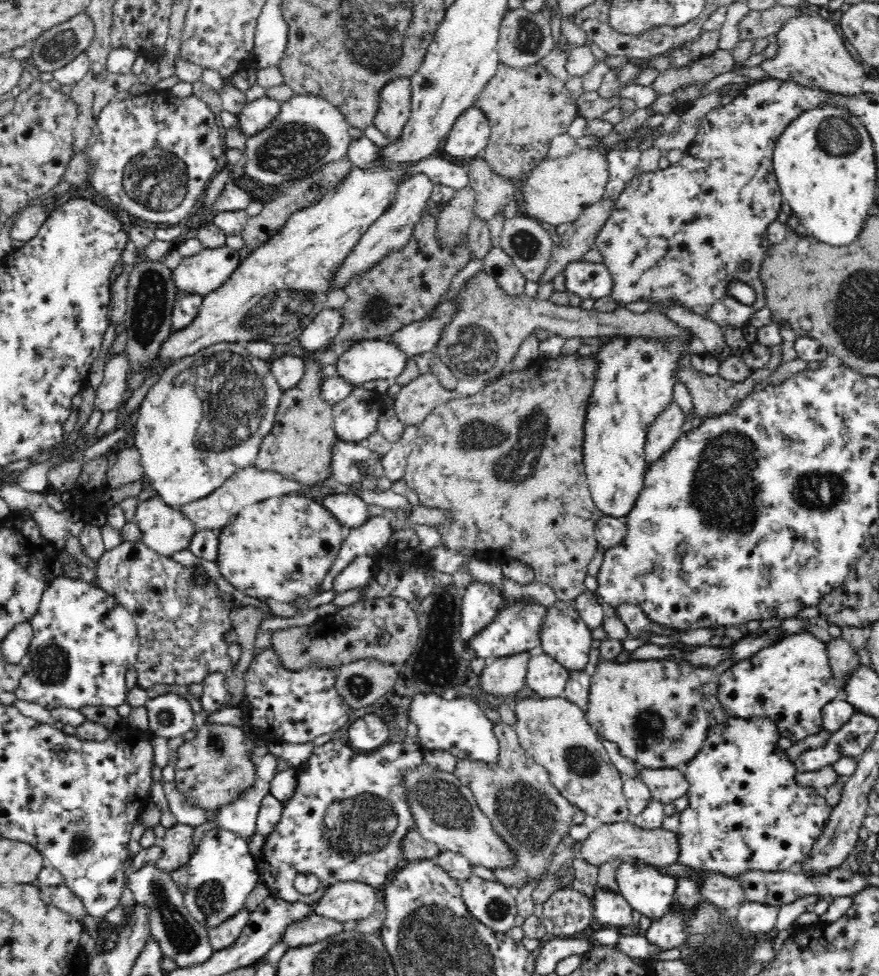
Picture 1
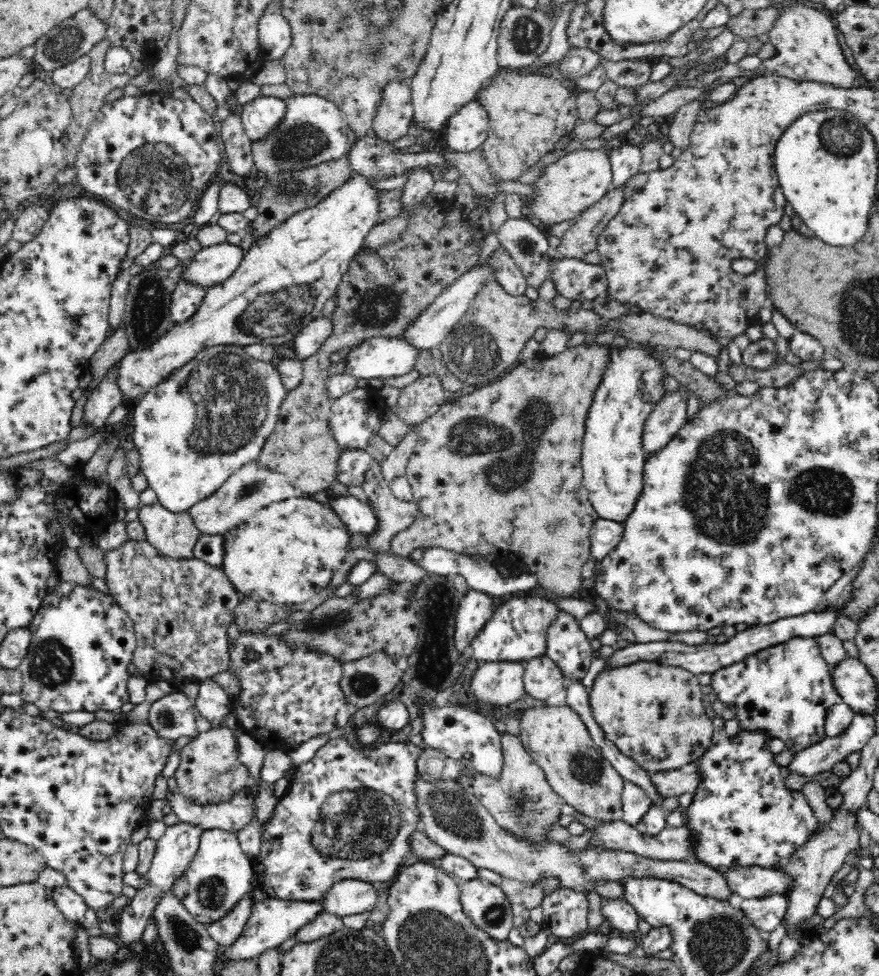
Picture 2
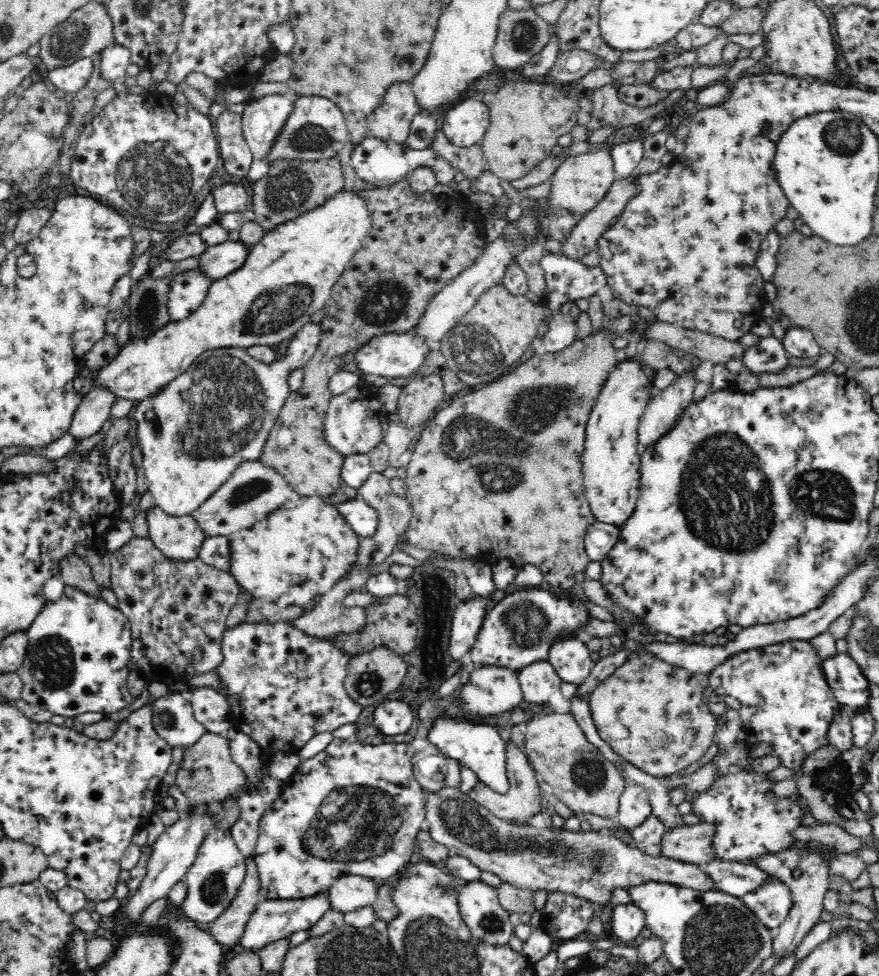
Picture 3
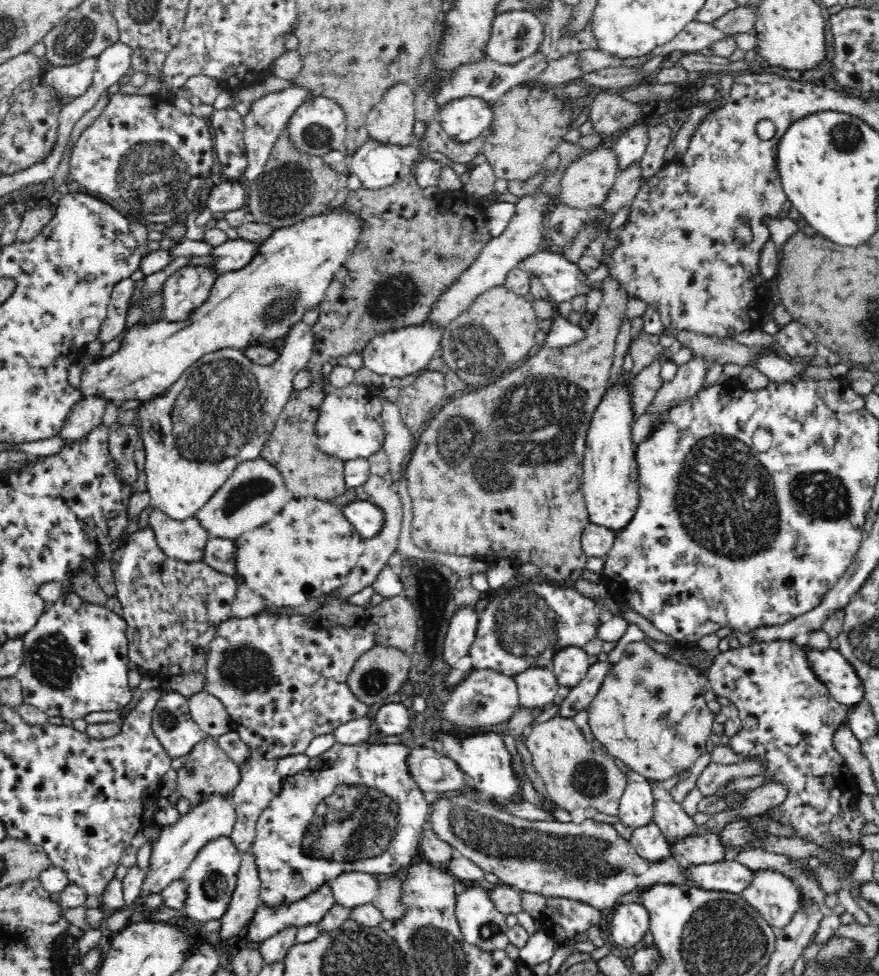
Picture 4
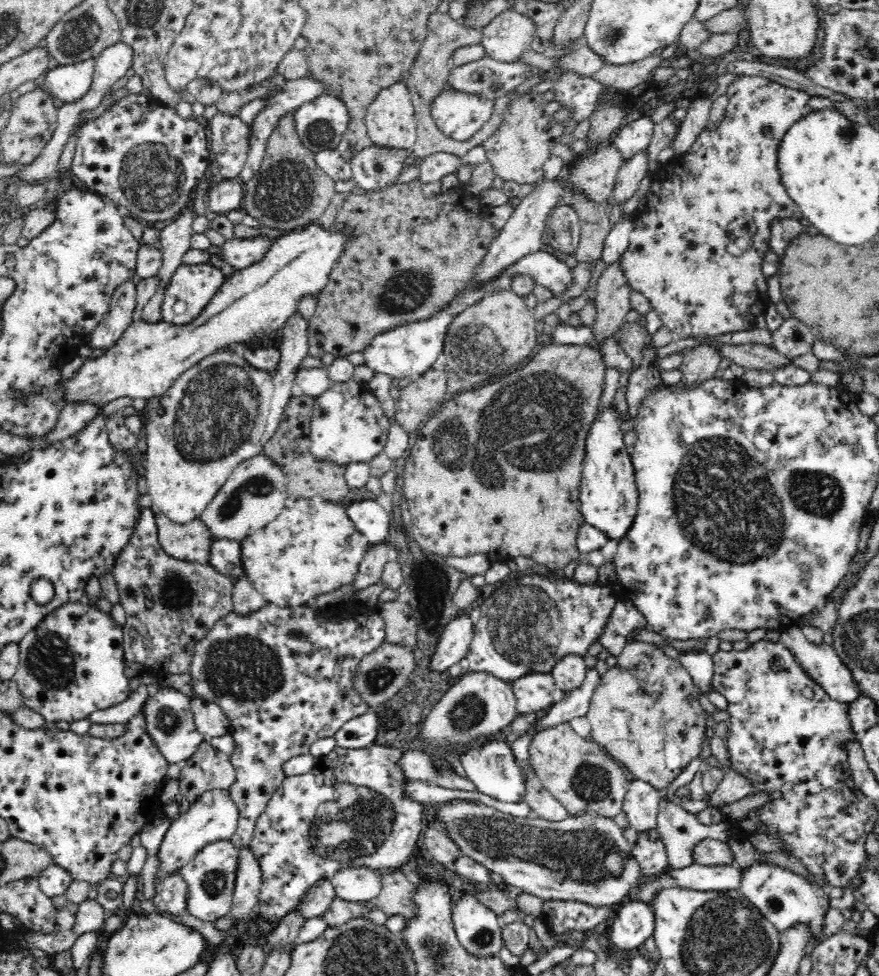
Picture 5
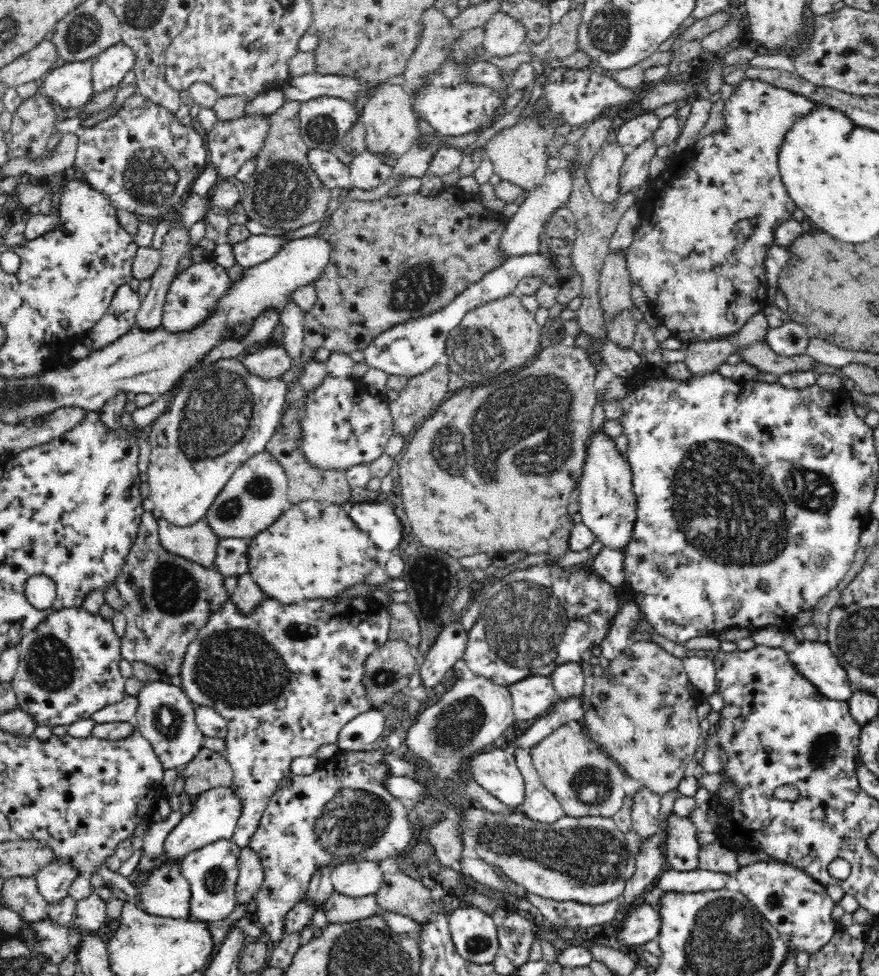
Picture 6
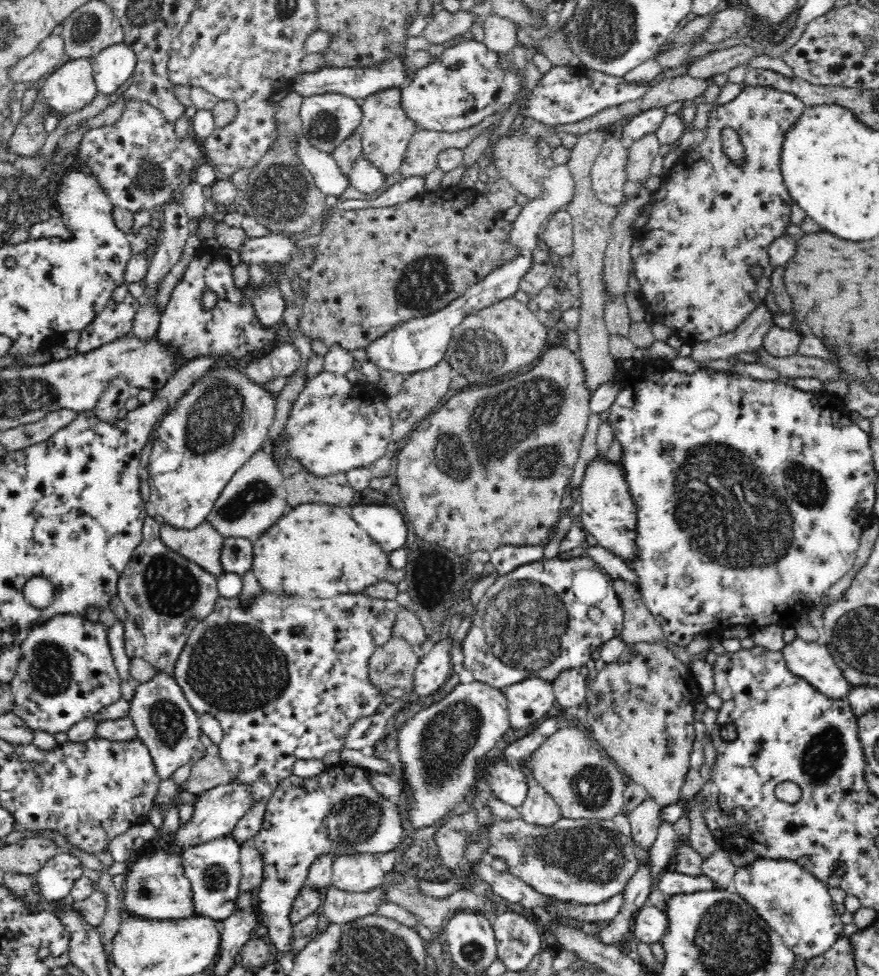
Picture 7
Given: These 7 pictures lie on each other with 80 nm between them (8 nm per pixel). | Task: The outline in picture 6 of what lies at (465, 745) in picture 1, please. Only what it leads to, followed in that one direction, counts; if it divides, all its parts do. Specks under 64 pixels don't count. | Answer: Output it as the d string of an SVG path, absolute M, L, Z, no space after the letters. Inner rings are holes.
M502 749L482 752L471 758L469 776L506 806L520 808L525 799L525 780L514 754Z

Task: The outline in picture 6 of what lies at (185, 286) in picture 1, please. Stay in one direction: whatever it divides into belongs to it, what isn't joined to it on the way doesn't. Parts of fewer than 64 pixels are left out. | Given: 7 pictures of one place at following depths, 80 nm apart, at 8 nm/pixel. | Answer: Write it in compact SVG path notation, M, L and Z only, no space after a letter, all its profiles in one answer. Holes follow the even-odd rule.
M266 234L250 235L233 246L236 262L245 269L270 260L286 243L286 238Z

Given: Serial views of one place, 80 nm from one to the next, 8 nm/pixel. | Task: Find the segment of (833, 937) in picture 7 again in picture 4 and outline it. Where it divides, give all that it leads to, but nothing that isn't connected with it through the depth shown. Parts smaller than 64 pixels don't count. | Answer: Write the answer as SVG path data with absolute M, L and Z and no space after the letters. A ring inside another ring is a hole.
M756 870L741 897L775 929L785 927L807 904L802 887L778 870Z

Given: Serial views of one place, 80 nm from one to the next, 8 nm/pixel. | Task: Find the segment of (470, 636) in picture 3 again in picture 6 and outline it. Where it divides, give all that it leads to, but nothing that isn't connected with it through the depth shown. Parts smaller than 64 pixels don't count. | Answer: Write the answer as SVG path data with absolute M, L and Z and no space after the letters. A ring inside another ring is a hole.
M456 622L437 636L419 668L420 684L425 690L436 686L448 674L448 670L454 668L456 660L463 658L467 638L462 623Z

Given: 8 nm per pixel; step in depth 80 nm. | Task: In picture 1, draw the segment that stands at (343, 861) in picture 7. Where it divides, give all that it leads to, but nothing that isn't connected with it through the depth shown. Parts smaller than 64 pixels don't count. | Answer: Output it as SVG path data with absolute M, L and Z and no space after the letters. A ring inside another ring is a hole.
M347 881L334 884L313 903L313 912L338 922L362 920L377 907L375 890L362 882Z

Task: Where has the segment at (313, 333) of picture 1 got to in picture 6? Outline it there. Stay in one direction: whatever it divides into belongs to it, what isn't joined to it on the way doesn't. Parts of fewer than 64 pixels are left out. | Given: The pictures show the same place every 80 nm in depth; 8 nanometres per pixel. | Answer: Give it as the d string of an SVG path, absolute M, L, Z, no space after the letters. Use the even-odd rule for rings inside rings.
M290 296L280 312L280 322L284 326L284 348L292 359L300 358L304 345L305 311ZM236 358L220 360L204 370L188 376L179 388L172 406L148 428L146 437L151 444L148 466L150 500L162 512L162 518L176 526L190 526L205 518L218 493L232 474L250 457L265 450L279 426L284 408L286 383L265 380L250 372Z

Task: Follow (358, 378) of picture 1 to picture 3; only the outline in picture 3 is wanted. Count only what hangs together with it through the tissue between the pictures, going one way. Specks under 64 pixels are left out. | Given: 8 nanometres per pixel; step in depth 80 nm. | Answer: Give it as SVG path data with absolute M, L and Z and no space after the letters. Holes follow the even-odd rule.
M412 331L404 333L389 333L375 336L367 344L364 344L356 354L350 357L358 363L360 373L372 374L388 378L409 377L416 374L419 368L424 364L426 356L431 352L433 346L424 341L422 336L416 335Z

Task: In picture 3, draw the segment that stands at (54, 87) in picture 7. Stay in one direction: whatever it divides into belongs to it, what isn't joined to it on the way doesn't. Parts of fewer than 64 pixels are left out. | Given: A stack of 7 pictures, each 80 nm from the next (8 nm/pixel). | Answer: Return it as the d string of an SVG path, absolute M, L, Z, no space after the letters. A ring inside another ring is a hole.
M93 57L81 58L70 66L49 70L46 80L48 84L54 85L56 89L70 98L72 94L86 86L94 71Z

